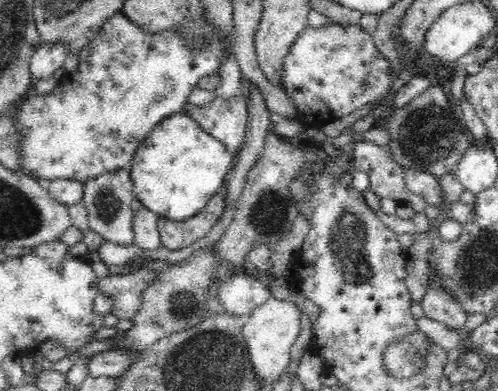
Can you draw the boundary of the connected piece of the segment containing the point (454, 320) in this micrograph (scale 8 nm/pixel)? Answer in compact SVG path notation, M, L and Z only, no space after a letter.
M437 274L430 278L430 287L421 306L423 316L436 320L436 322L442 322L451 329L461 327L469 317L469 314L452 299L452 295L446 293L446 289L442 287L442 278L439 278Z

